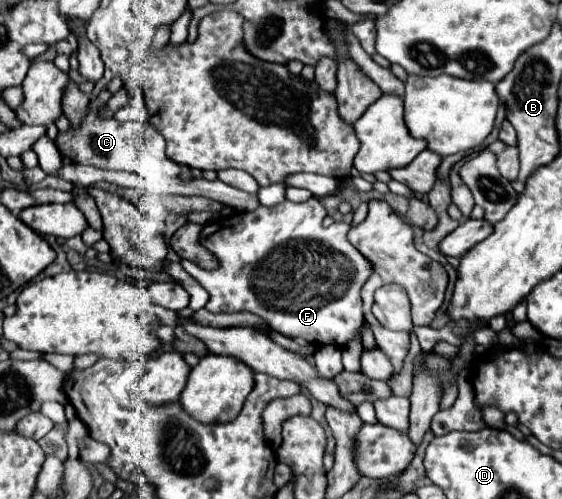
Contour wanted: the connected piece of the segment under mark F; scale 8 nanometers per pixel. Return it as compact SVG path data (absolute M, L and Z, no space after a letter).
M311 197L305 203L283 201L275 207L257 207L249 213L233 213L229 217L221 217L205 225L201 231L201 245L213 253L219 267L209 271L189 259L181 259L181 265L211 295L209 303L205 305L207 311L251 311L263 317L281 335L303 337L309 343L317 345L343 347L349 339L355 337L357 329L363 323L359 291L371 277L373 263L365 255L361 255L347 239L347 223L341 221L323 227L323 217L325 207L315 197Z

